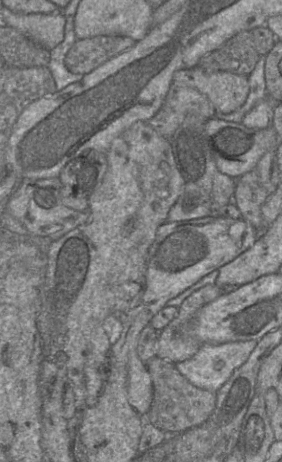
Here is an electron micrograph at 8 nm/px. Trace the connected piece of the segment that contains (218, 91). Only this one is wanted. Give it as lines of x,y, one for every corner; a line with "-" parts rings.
198,66
175,71
173,82
195,88
209,99
216,111
224,114
240,108
250,91
246,75
228,71
207,73

